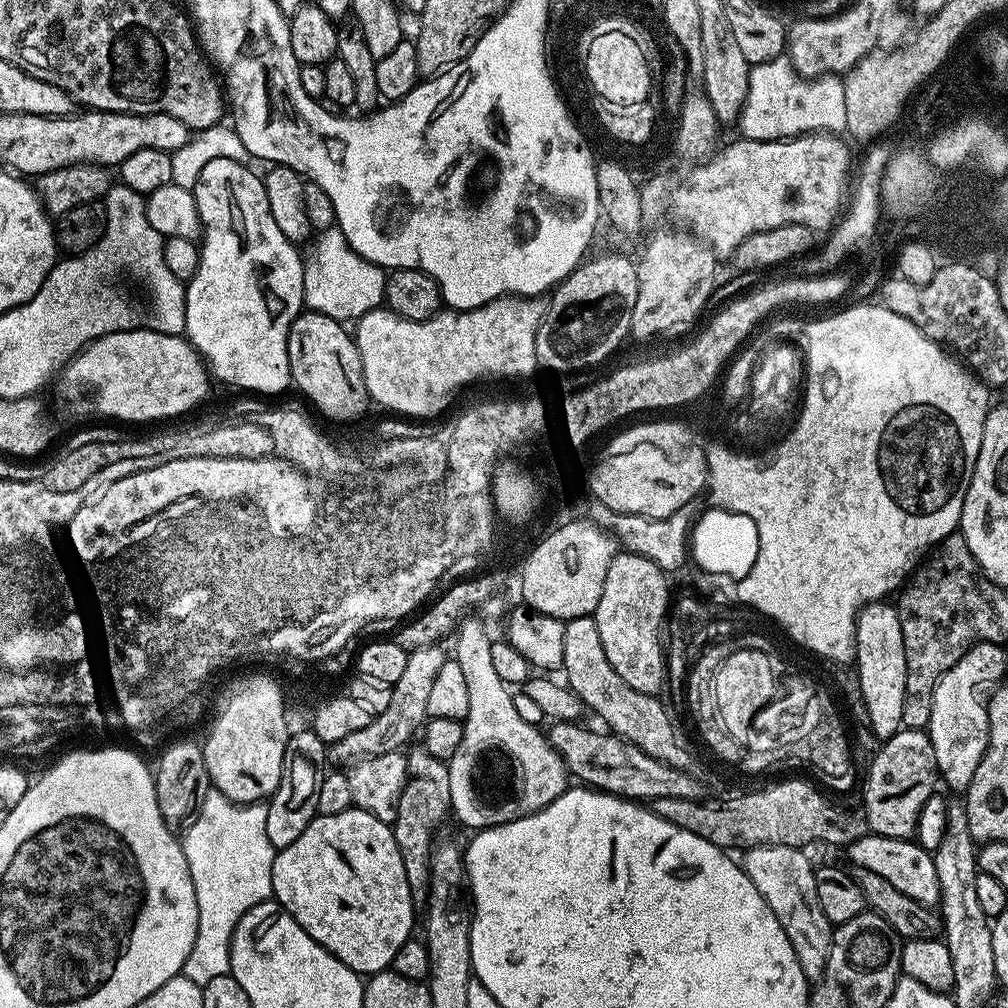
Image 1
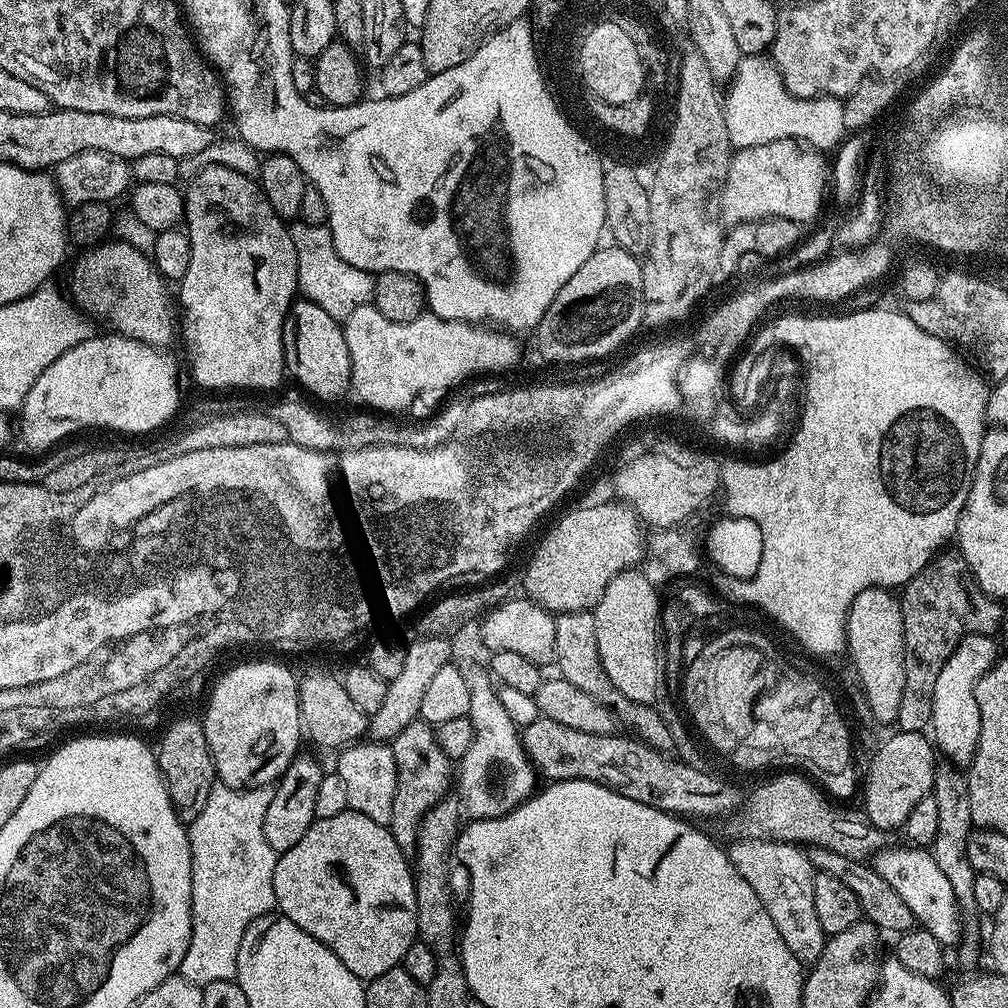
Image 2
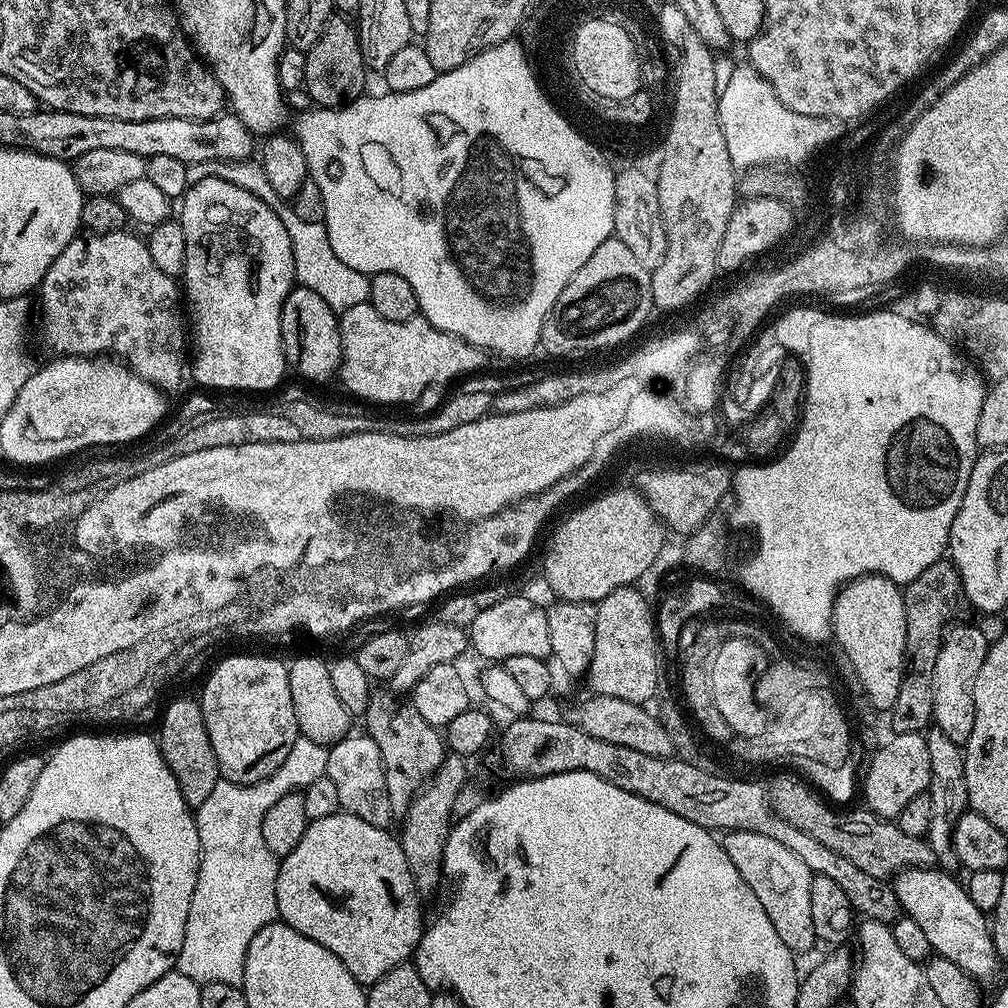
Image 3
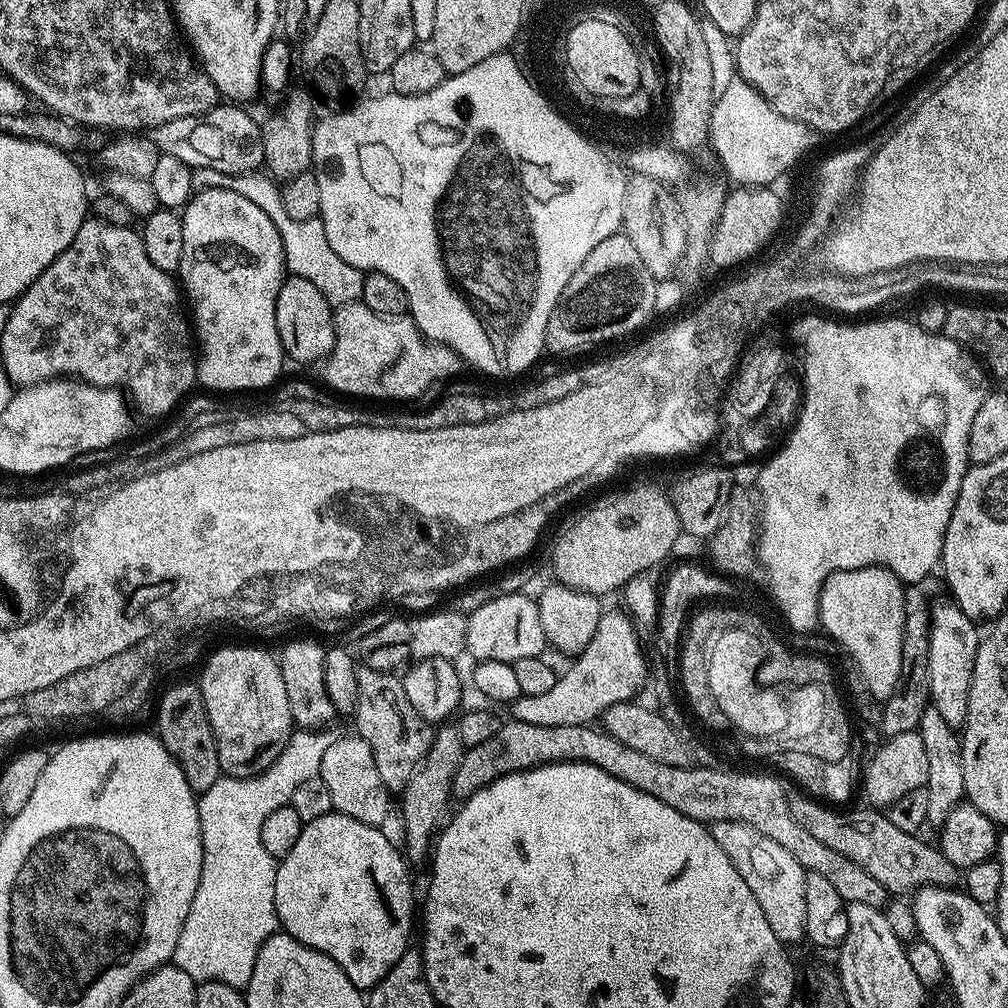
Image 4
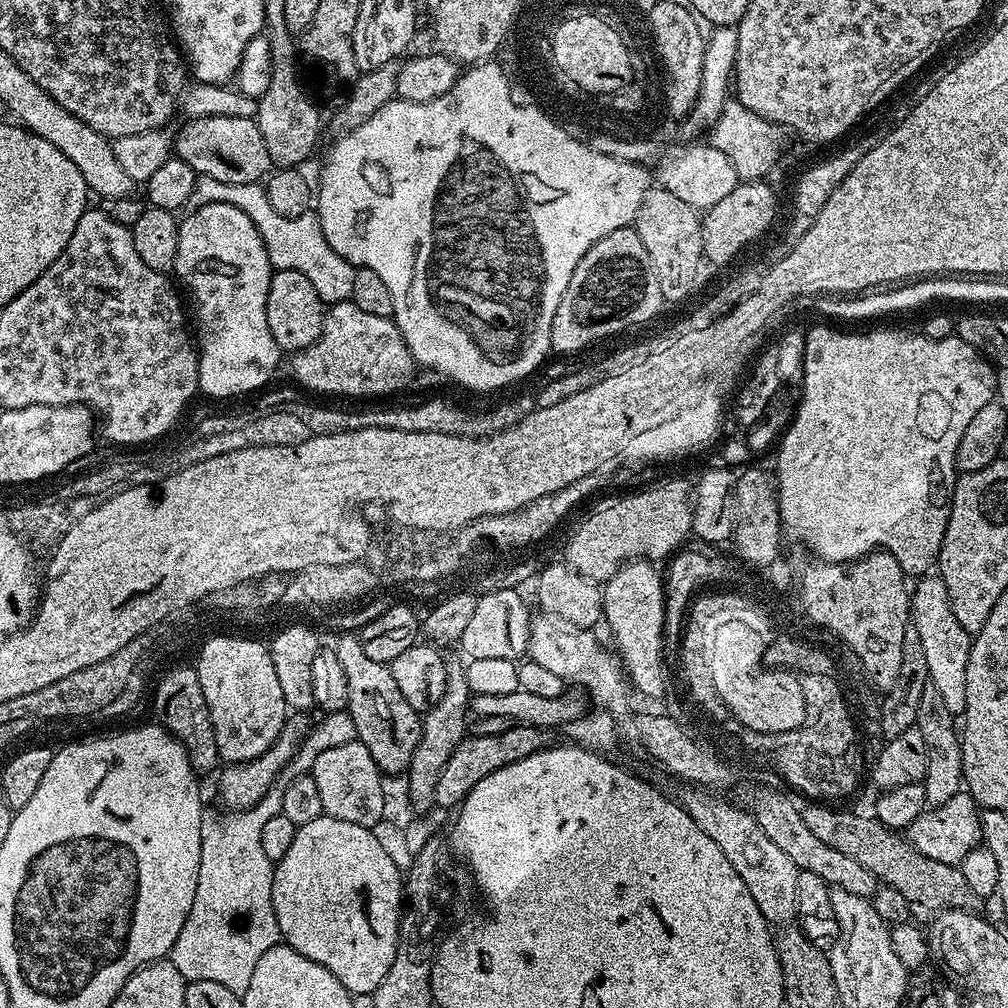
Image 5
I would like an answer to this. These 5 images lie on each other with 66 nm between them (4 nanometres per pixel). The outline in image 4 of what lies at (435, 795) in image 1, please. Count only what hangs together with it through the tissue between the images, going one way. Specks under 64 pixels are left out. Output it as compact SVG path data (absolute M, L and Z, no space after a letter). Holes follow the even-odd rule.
M357 667L358 706L354 713L355 731L370 746L374 754L374 766L388 787L389 793L396 794L408 785L432 745L433 725L410 706L406 698L403 679L399 675L373 668Z

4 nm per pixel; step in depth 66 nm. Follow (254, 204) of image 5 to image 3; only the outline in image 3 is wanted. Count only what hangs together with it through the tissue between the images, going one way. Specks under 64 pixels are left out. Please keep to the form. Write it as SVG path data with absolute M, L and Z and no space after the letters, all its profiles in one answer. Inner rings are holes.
M249 158L231 162L207 160L197 164L189 164L186 170L186 182L188 185L202 182L202 178L210 178L213 174L218 178L226 178L226 182L234 182L234 186L242 186L242 190L250 190L250 194L254 194L262 202L266 202L266 206L270 206L276 211L282 226L286 226L286 230L290 234L296 280L299 287L314 290L314 294L318 294L318 298L323 298L337 314L350 310L350 306L368 303L369 277L365 273L346 266L346 262L342 262L342 258L338 258L338 254L334 254L334 246L330 246L330 234L324 229L323 223L302 222L302 218L298 218L298 214L294 214L291 203L278 194L274 194L270 181L267 180L264 173L264 167L259 162Z

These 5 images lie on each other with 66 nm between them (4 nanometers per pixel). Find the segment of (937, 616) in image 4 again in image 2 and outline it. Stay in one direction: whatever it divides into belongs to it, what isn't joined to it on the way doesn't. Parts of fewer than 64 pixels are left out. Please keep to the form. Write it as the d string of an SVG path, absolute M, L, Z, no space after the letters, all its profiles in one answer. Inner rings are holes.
M963 636L950 654L946 666L942 666L938 682L934 682L934 714L930 736L939 755L949 764L967 766L976 753L980 733L976 683L991 670L998 659L994 641L992 636Z

